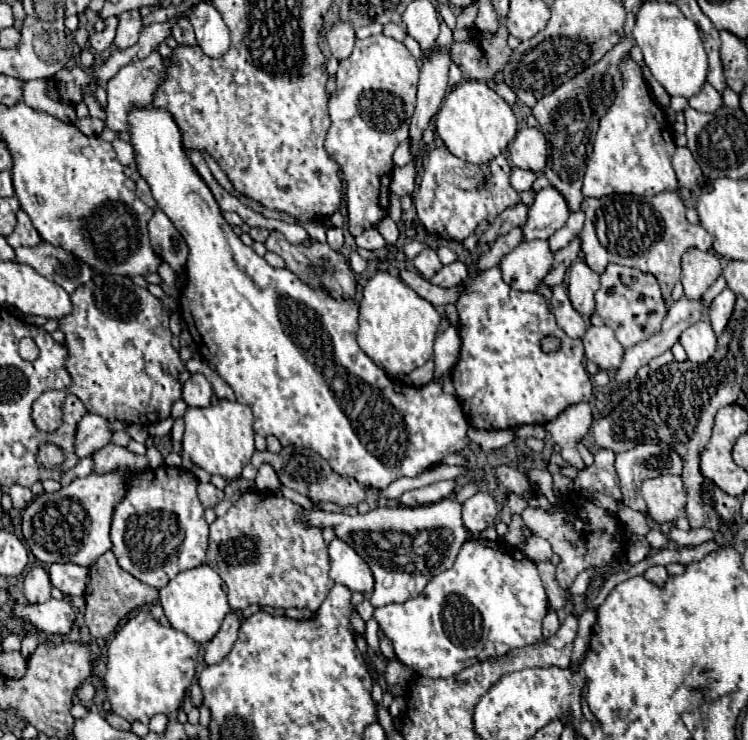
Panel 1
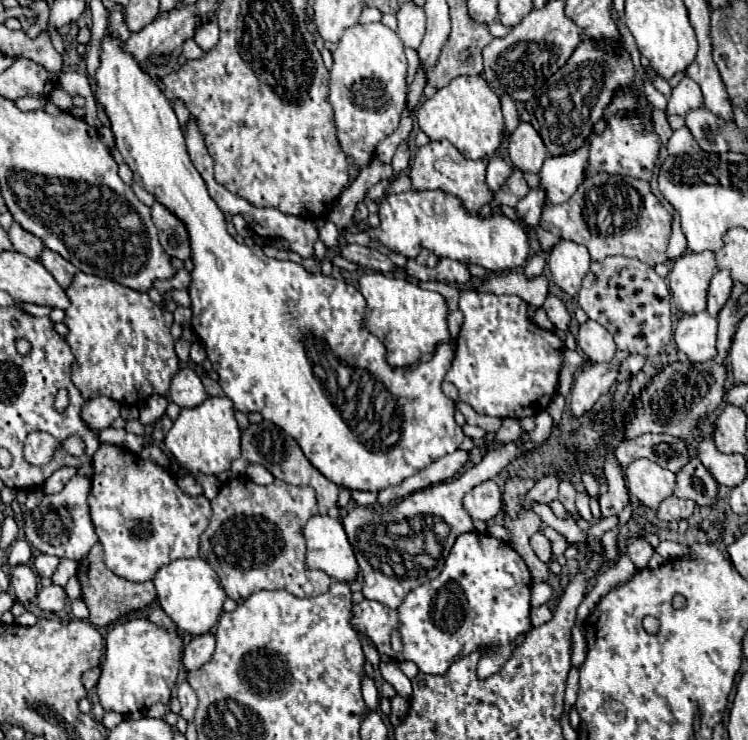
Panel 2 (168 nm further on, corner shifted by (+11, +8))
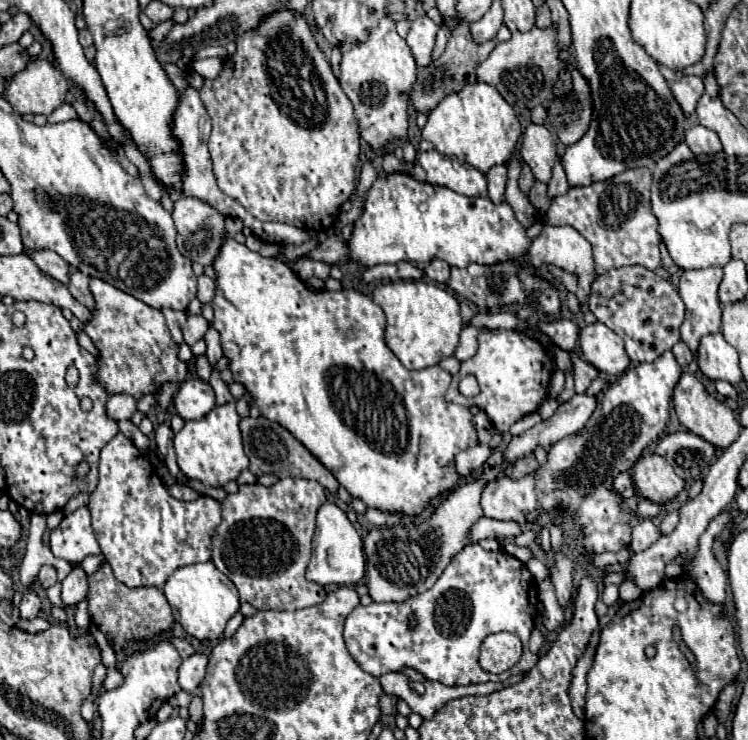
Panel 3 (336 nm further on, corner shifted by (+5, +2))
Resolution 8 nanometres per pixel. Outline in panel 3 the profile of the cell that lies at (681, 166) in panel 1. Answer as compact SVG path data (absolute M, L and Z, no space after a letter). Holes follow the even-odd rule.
M693 125L685 131L685 143L695 155L701 153L717 153L721 151L721 141L715 131L703 127L703 125Z

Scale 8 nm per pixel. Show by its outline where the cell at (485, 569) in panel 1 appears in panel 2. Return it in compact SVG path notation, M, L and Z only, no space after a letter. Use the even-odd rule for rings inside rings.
M465 533L457 537L447 561L445 569L429 583L415 587L399 609L385 607L377 601L361 601L351 607L351 627L357 631L359 637L367 637L373 641L375 649L383 655L389 655L395 661L413 661L421 673L427 675L443 675L455 661L461 657L477 651L481 645L495 645L495 653L483 655L479 661L479 677L487 679L495 675L511 657L515 645L519 639L529 633L531 621L529 621L529 589L531 589L531 575L525 565L525 561L519 557L519 553L505 541L499 541L491 535L479 535L479 533ZM399 629L403 635L403 651L397 653L391 649L391 631Z

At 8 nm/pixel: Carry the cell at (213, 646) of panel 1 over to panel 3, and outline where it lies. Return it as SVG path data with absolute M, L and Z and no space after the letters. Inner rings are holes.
M193 653L191 657L187 657L181 665L179 671L179 685L185 691L197 691L197 687L201 685L205 673L207 673L207 665L209 665L209 655L207 653Z

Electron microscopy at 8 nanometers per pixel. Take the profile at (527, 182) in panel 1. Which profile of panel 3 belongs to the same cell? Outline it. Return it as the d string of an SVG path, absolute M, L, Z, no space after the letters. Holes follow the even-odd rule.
M495 165L487 173L487 183L489 183L489 199L499 205L503 203L505 195L505 185L507 185L507 167L505 165Z

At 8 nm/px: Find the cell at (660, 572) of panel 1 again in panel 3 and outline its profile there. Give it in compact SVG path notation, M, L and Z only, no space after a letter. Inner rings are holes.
M639 519L633 525L633 539L631 539L631 549L635 553L641 553L645 549L649 549L657 539L659 539L661 531L655 527L655 523L651 519Z

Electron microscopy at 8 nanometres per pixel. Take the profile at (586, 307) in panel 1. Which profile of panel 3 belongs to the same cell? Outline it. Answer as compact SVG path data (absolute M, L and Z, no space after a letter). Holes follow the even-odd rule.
M545 225L543 233L541 233L537 239L533 239L533 243L531 243L527 265L529 265L529 267L539 267L539 265L543 265L543 263L553 263L555 267L561 267L563 271L577 275L577 279L579 279L577 299L579 299L581 303L587 301L589 289L591 289L593 281L597 279L597 273L595 273L593 255L591 255L591 243L589 243L579 231L575 231L575 229L569 227L569 225L563 225L563 227Z

